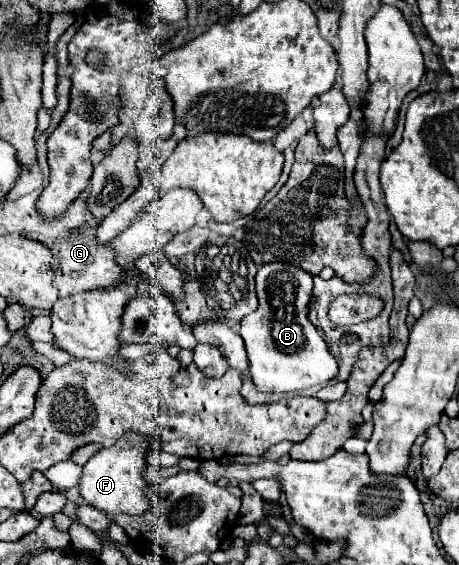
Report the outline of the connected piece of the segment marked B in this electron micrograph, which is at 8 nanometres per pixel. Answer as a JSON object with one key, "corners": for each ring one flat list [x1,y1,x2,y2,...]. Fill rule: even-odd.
{"corners":[[266,264,258,268,256,292,260,306,240,322,238,330,246,344,248,372,256,390,264,394,296,392,332,380,338,372,338,364,308,320,312,274,292,264],[288,304,294,306,292,314,286,312]]}

